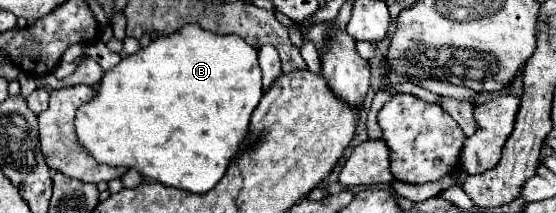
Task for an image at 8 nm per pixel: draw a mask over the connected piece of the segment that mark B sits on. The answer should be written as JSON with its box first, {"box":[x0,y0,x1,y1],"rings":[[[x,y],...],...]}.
{"box":[74,24,262,194],"rings":[[[188,24],[172,36],[152,40],[148,48],[122,58],[118,66],[108,70],[98,84],[96,98],[76,112],[74,126],[80,144],[98,162],[134,168],[164,186],[204,194],[220,182],[242,146],[250,144],[248,124],[260,98],[262,74],[256,50],[240,36],[218,36]]]}

